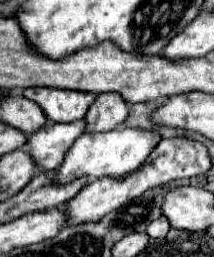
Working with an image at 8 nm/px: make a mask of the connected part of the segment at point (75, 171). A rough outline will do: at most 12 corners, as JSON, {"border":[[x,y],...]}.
{"border":[[138,127],[84,133],[58,167],[56,183],[122,177],[160,143]]}

